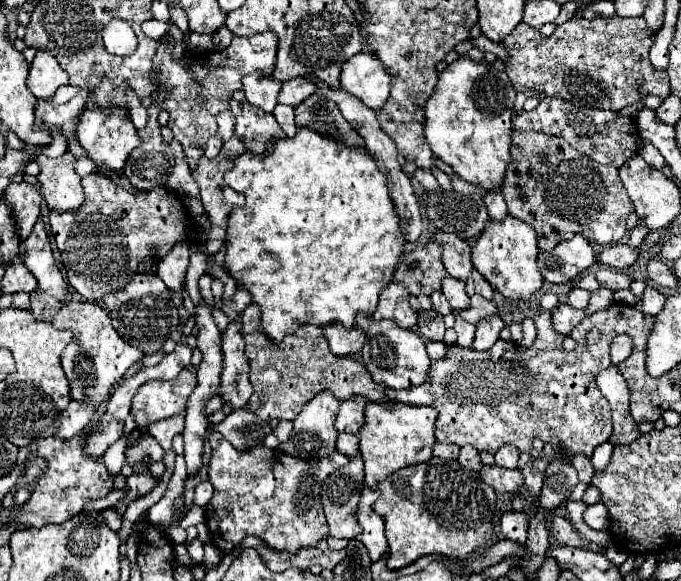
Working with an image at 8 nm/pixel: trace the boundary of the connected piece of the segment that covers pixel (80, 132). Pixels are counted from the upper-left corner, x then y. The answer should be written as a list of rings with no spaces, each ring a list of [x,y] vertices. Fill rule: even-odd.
[[[118,107],[84,109],[84,113],[80,115],[80,121],[78,121],[78,127],[76,127],[76,137],[78,137],[80,145],[84,147],[88,159],[94,161],[96,173],[106,175],[106,177],[110,177],[112,173],[122,175],[128,155],[132,153],[132,149],[136,149],[142,143],[132,121]]]

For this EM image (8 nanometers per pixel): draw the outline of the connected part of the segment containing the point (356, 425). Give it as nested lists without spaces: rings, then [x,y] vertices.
[[[352,397],[350,401],[342,401],[340,413],[336,419],[336,429],[342,433],[358,433],[364,423],[364,407],[368,399],[366,397]]]

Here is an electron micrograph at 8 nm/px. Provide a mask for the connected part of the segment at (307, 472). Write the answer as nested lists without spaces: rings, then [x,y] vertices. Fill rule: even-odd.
[[[216,431],[210,433],[210,445],[214,451],[208,475],[214,485],[214,497],[206,505],[206,525],[220,551],[234,551],[248,535],[262,539],[270,549],[288,553],[314,547],[326,537],[326,517],[320,505],[322,481],[350,463],[350,457],[334,453],[324,459],[302,461],[268,447],[238,453],[238,449]]]

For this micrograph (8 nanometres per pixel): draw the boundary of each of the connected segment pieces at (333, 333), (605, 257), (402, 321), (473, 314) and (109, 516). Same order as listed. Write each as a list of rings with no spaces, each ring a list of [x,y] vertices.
[[[334,323],[334,325],[324,327],[324,333],[326,333],[326,339],[328,339],[330,349],[332,349],[334,355],[352,357],[352,355],[362,351],[364,341],[366,341],[366,333],[360,327],[346,329],[344,325]]]
[[[614,245],[614,247],[606,247],[604,251],[600,251],[596,257],[596,263],[612,267],[612,269],[628,269],[630,265],[634,265],[638,255],[640,255],[640,251]]]
[[[392,281],[390,285],[386,285],[386,289],[382,289],[378,309],[372,317],[374,319],[392,319],[396,321],[396,325],[406,327],[406,329],[414,327],[418,321],[418,315],[410,309],[408,297],[410,295],[406,293],[406,289],[402,289],[402,285],[398,285],[396,281]]]
[[[474,295],[470,298],[470,307],[466,311],[454,311],[452,309],[452,313],[460,315],[462,319],[466,319],[466,321],[476,325],[480,319],[484,319],[488,315],[494,315],[498,311],[496,311],[496,305],[494,305],[493,301],[487,300],[480,295]]]
[[[104,509],[104,511],[100,511],[102,513],[102,519],[106,521],[106,525],[110,527],[110,529],[114,529],[114,533],[120,529],[120,523],[122,523],[122,517],[114,511],[114,509]]]

